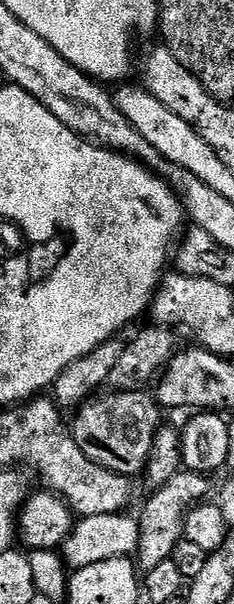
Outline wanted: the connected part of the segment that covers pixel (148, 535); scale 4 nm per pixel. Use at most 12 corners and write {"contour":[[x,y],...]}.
{"contour":[[181,470],[138,513],[138,564],[145,573],[172,558],[184,521],[212,484]]}

